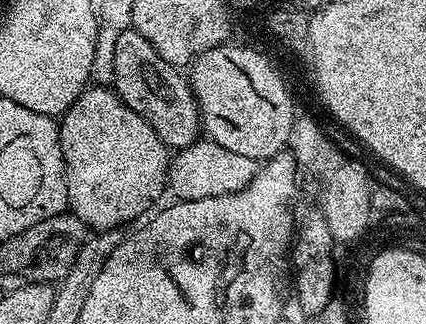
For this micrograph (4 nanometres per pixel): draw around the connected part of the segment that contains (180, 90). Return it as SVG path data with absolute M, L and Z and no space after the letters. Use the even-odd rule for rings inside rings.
M129 28L115 41L113 89L159 135L166 148L182 149L200 136L200 113L188 78L178 66L167 63L136 29Z

